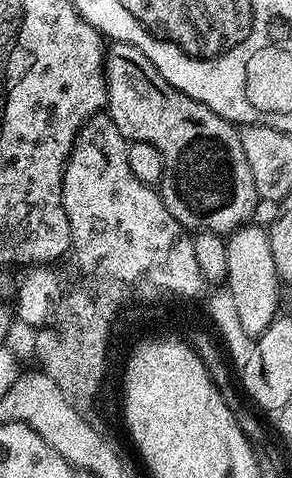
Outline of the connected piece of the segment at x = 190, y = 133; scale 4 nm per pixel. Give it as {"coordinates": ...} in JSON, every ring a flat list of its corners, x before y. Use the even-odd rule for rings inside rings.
{"coordinates":[[112,42,107,47,104,77,108,80,106,113,114,120,118,132,134,142,153,142,160,150,164,171,158,183,158,193,174,220,178,220,189,232,221,236,227,236,253,221,252,213,256,210,258,197,242,148,240,131,233,123,206,108,206,104,178,92,178,88,169,84,154,68,154,64,146,60,143,52,125,42]]}

